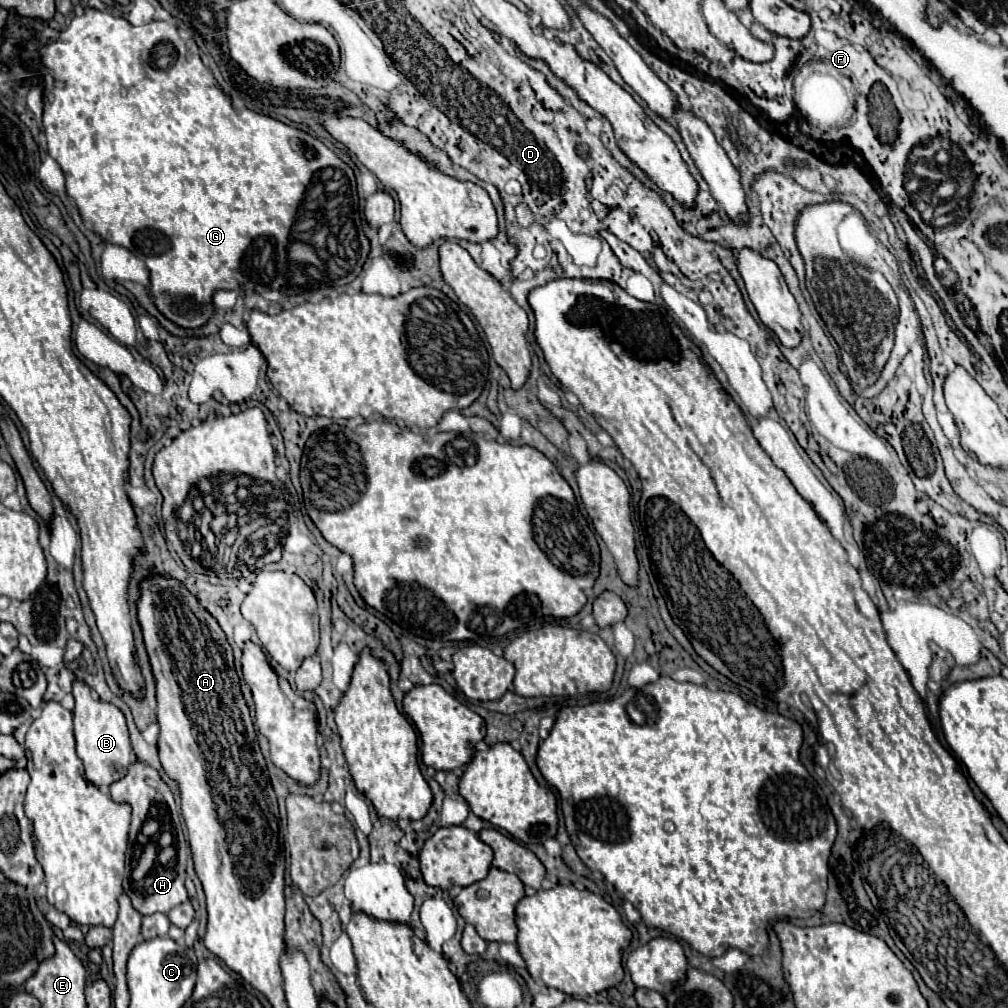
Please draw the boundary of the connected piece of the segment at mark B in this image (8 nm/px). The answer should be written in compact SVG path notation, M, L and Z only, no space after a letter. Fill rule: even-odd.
M83 680L73 682L73 696L75 696L73 718L75 718L77 756L83 760L85 778L101 788L109 788L109 784L123 778L123 774L131 764L131 742L125 716L115 704L93 698L93 690Z

